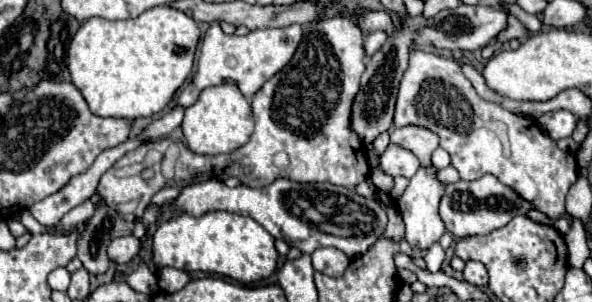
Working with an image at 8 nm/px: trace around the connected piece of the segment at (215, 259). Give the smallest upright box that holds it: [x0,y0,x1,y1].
[152,211,278,283]

